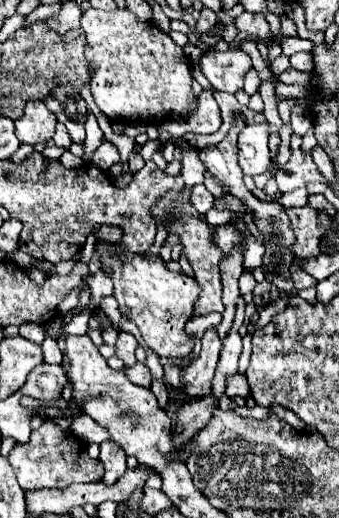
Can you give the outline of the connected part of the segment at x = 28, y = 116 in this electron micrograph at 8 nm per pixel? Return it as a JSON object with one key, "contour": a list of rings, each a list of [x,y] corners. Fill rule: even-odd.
{"contour":[[[30,100],[26,104],[24,114],[16,120],[16,136],[24,144],[40,144],[48,142],[54,136],[56,116],[46,108],[42,100]]]}

